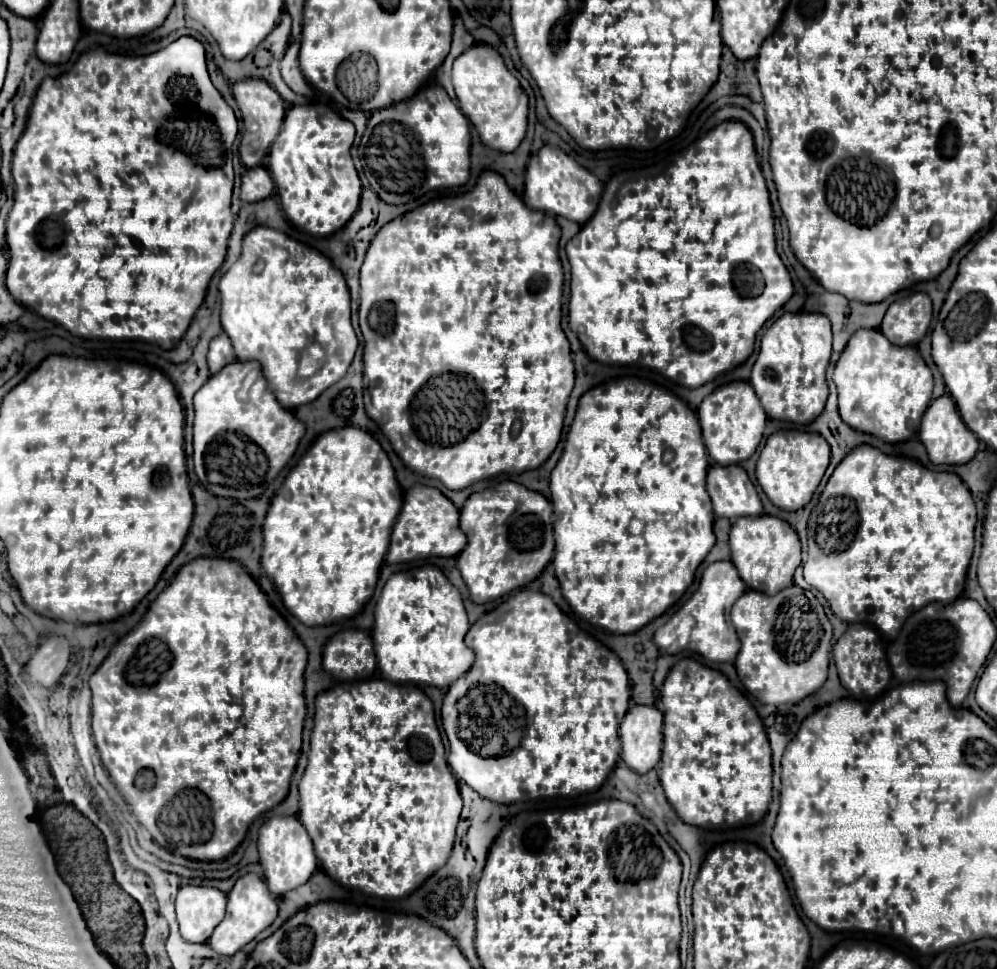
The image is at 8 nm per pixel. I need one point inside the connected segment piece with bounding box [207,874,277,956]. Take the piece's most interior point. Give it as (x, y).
(251, 907)

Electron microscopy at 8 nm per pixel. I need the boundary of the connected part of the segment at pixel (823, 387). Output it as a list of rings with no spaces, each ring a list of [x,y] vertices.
[[[785,312],[781,318],[777,318],[761,338],[759,356],[751,372],[751,386],[755,388],[767,416],[795,424],[811,424],[825,410],[825,400],[829,396],[829,386],[825,378],[829,358],[831,358],[831,322],[827,316],[809,312],[795,312],[795,314]]]

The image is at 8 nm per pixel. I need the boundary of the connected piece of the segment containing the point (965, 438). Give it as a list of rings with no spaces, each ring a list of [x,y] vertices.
[[[943,394],[929,404],[929,408],[923,414],[921,426],[919,426],[919,438],[933,464],[967,464],[979,448],[977,436],[965,426],[965,422],[961,420],[961,416],[957,412],[957,406],[949,394]]]

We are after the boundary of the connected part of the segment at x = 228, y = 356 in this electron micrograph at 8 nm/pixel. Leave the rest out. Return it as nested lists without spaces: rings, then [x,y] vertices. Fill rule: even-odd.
[[[219,334],[209,344],[209,354],[207,354],[209,370],[211,370],[211,374],[217,374],[223,366],[227,366],[231,362],[235,362],[235,352],[233,352],[231,340],[227,334]]]

